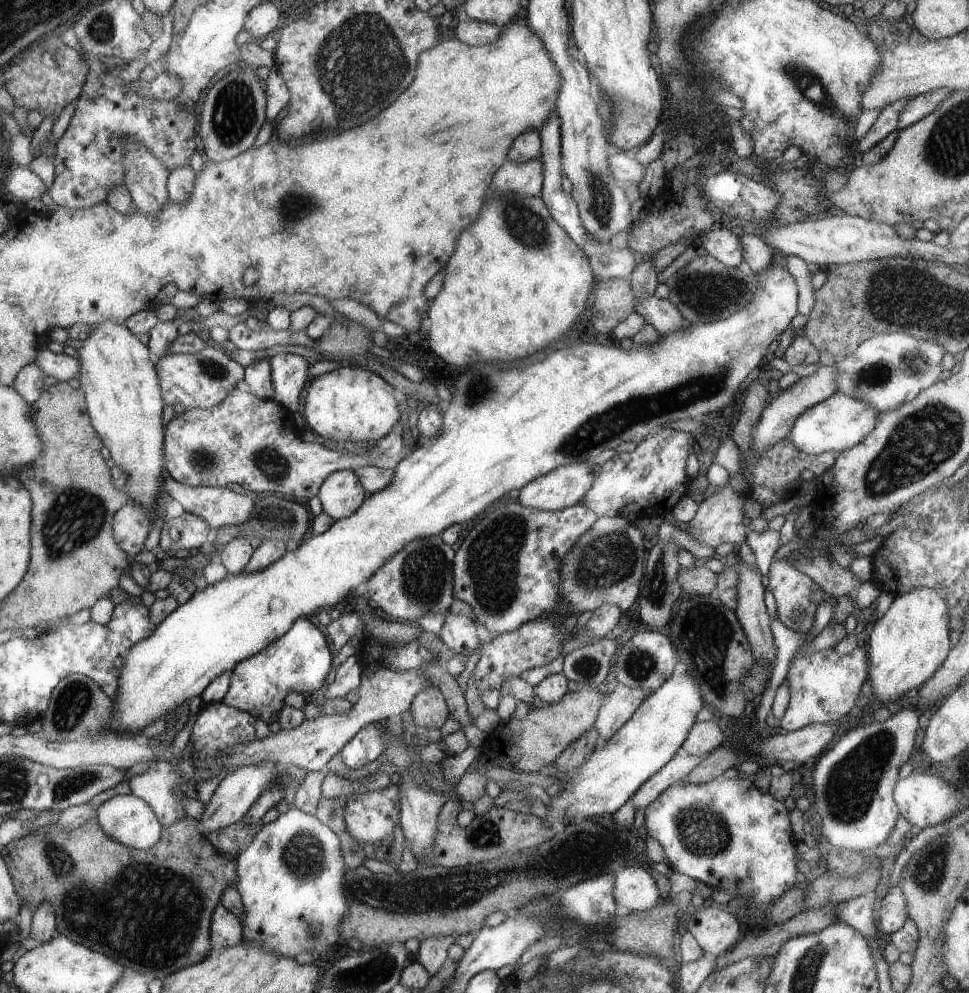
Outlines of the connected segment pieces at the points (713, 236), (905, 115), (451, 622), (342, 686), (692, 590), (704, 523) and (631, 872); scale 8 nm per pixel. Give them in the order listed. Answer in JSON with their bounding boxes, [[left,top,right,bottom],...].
[[699,227,745,267],[898,87,953,130],[438,613,482,657],[325,655,363,699],[677,563,717,596],[688,485,750,550],[613,867,662,913]]

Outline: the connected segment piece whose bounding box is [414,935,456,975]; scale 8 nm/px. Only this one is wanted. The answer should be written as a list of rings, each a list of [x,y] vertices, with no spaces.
[[[452,935],[428,937],[421,941],[414,960],[421,963],[431,975],[435,975],[449,960],[446,953],[454,942],[456,942],[456,938],[452,938]]]

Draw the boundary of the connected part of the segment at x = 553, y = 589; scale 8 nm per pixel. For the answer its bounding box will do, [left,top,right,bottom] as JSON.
[453,500,597,633]

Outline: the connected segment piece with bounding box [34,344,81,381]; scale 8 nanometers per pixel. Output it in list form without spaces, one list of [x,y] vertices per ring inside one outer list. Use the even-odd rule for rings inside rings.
[[[44,344],[44,348],[34,363],[45,372],[45,376],[54,376],[60,381],[77,378],[81,373],[81,362],[78,357],[54,354],[53,351],[47,348],[47,344]]]

